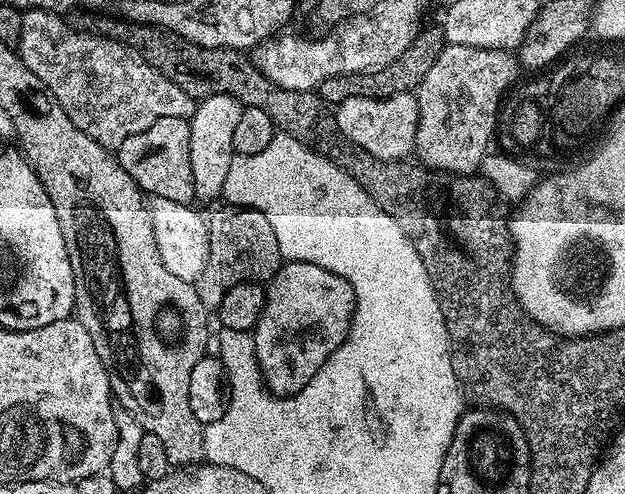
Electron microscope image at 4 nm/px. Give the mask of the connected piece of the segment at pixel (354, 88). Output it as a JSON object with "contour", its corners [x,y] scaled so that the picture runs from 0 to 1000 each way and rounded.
{"contour":[[[704,49],[675,57],[674,65],[632,119],[632,128],[619,128],[619,136],[600,140],[595,148],[563,148],[562,152],[536,152],[536,160],[517,160],[506,176],[506,190],[520,206],[522,215],[538,217],[549,209],[549,200],[563,196],[624,196],[634,188],[661,188],[677,168],[677,152],[690,138],[690,128],[702,119],[702,103],[712,99],[715,85],[712,79],[712,61]]]}

